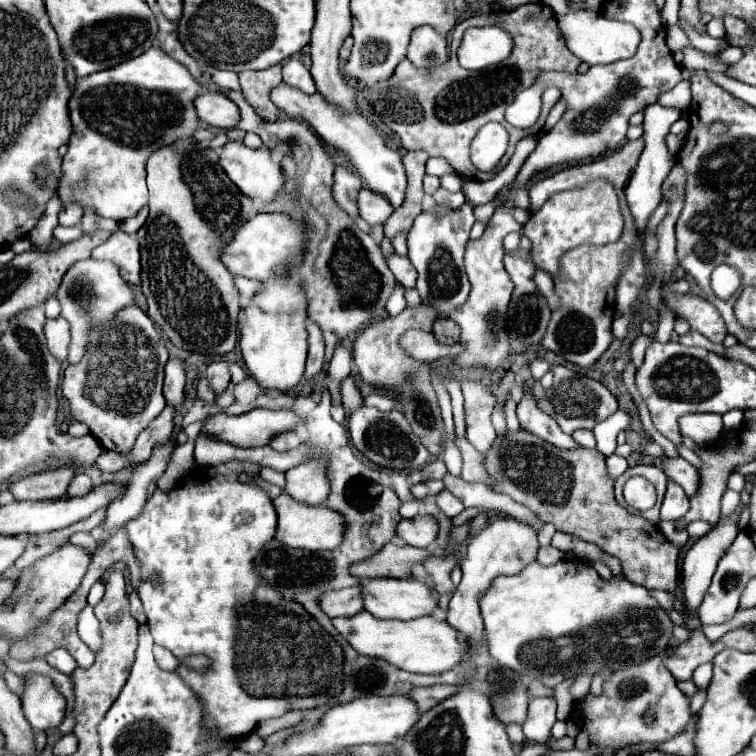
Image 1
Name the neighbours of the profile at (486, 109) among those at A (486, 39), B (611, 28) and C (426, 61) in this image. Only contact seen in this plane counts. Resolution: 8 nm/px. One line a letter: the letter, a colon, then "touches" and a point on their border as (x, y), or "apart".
A: touches (503, 59)
B: touches (571, 51)
C: touches (423, 67)

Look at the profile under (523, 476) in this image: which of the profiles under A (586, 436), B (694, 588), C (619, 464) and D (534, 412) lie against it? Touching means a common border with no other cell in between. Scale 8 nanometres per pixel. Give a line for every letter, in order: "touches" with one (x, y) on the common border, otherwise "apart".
A: touches (587, 447)
B: touches (678, 580)
C: touches (607, 471)
D: touches (548, 442)

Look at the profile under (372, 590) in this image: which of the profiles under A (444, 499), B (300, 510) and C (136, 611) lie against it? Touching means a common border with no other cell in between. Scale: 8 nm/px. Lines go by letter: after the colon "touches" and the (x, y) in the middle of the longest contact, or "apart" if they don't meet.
A: apart
B: apart
C: apart

